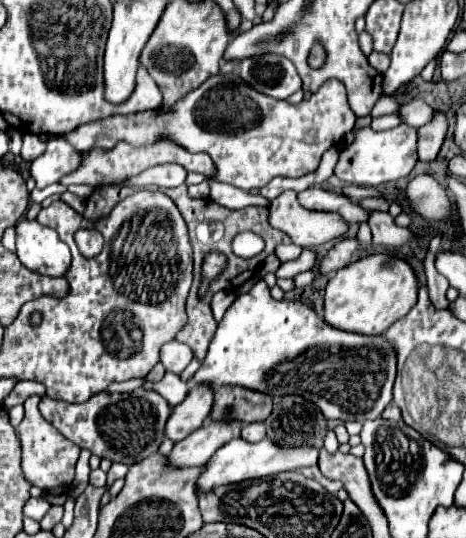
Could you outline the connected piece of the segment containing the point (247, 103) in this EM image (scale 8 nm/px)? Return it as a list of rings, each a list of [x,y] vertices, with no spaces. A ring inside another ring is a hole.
[[[217,74],[169,110],[101,118],[75,128],[73,132],[59,134],[59,138],[67,140],[75,150],[91,150],[93,146],[113,148],[117,140],[147,144],[167,136],[183,144],[189,152],[209,154],[215,164],[213,180],[249,192],[265,186],[275,176],[299,178],[313,172],[319,166],[323,152],[339,144],[343,134],[353,130],[353,126],[355,114],[349,108],[347,90],[335,78],[327,80],[309,100],[293,106],[287,100],[271,100],[269,96],[247,88],[235,74]]]

